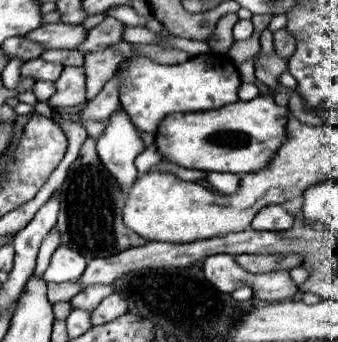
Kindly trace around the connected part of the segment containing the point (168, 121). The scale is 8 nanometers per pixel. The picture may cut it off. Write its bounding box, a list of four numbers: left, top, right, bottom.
[155,96,289,174]

